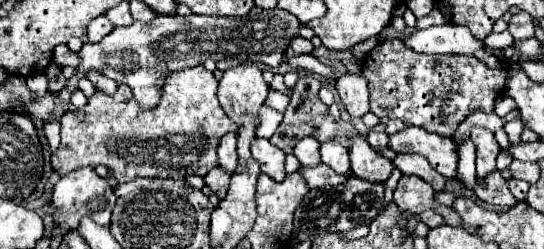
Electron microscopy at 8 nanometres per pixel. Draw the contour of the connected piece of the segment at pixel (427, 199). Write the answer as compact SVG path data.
M402 176L396 190L394 190L394 202L400 210L408 210L414 214L420 214L424 210L436 210L442 214L444 222L450 226L462 226L460 216L452 208L444 208L434 200L434 188L426 184L418 176Z

